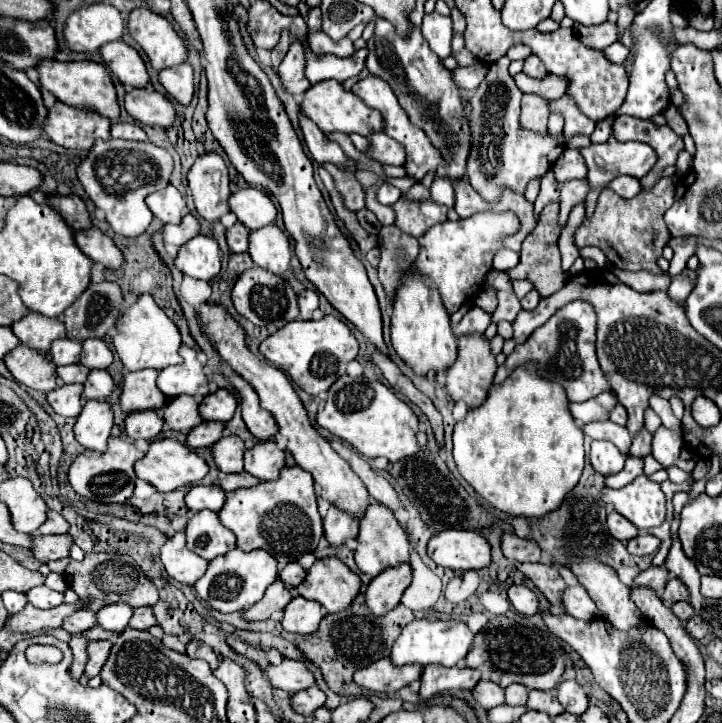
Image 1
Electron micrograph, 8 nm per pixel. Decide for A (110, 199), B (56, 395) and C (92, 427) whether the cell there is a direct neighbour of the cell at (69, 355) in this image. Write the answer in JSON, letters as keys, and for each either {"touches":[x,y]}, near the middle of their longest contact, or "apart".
{"A":"apart","B":"apart","C":"apart"}

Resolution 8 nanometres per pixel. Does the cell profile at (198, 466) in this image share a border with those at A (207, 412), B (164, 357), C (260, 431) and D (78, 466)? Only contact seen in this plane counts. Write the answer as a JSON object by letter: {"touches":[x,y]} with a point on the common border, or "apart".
{"A":"apart","B":"apart","C":"apart","D":{"touches":[134,463]}}

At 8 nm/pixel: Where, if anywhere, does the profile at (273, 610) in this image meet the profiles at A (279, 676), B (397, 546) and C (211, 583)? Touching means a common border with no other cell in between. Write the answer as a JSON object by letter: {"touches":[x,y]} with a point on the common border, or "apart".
{"A":"apart","B":"apart","C":{"touches":[261,596]}}

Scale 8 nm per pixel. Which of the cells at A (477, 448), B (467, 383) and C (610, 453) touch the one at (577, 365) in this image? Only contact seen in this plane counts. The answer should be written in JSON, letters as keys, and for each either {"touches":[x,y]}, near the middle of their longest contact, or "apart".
{"A":{"touches":[538,376]},"B":{"touches":[494,375]},"C":"apart"}

